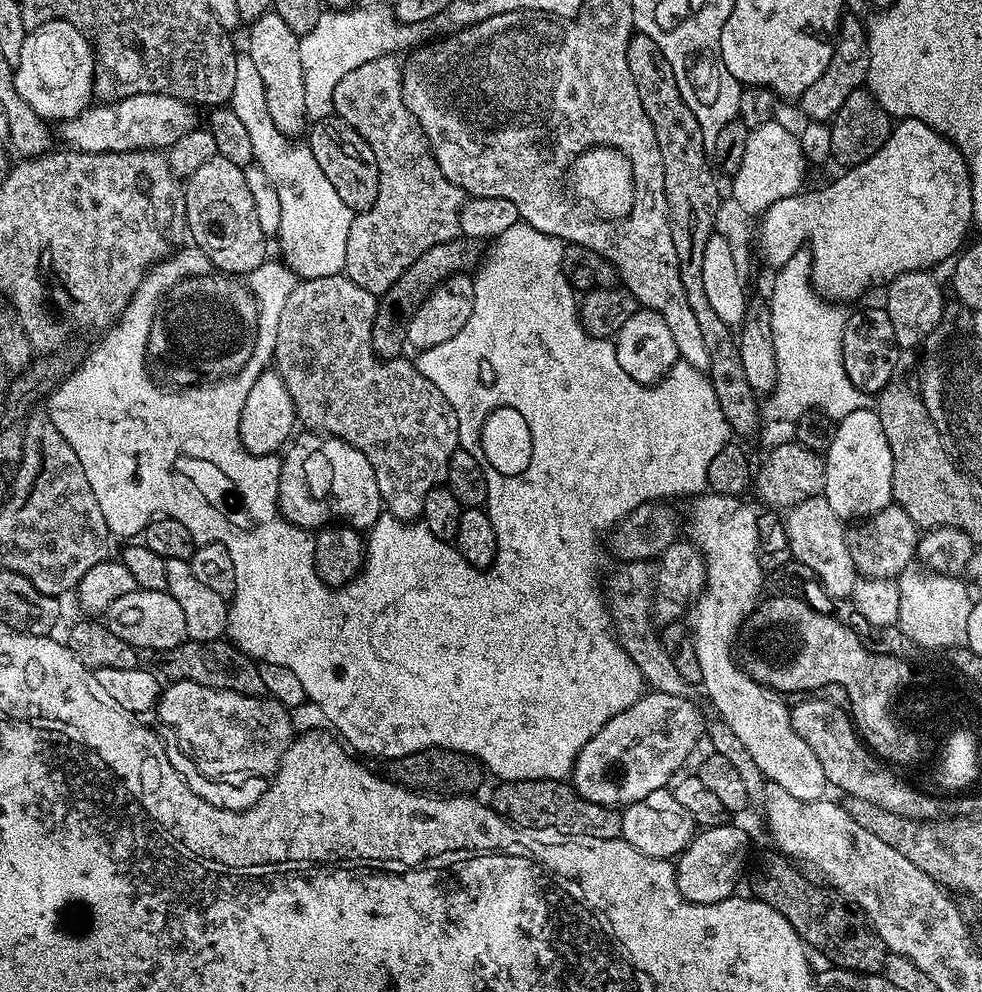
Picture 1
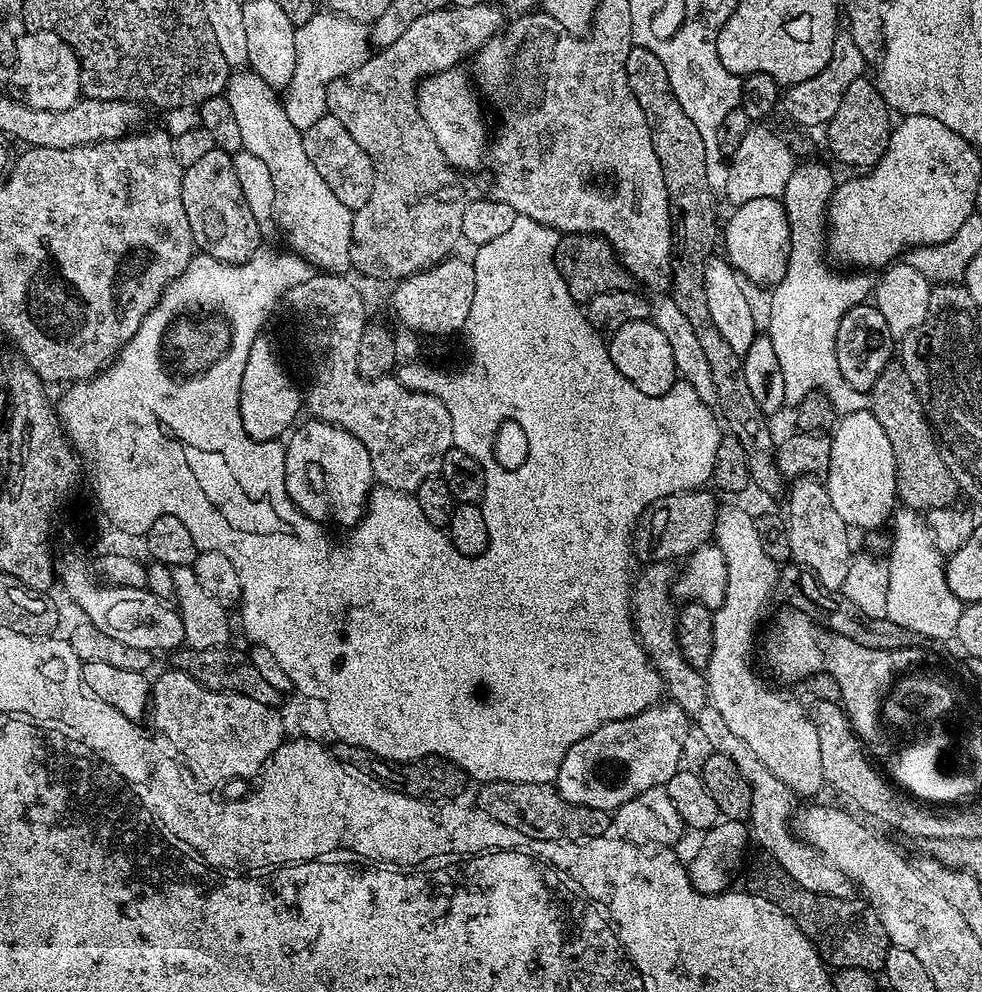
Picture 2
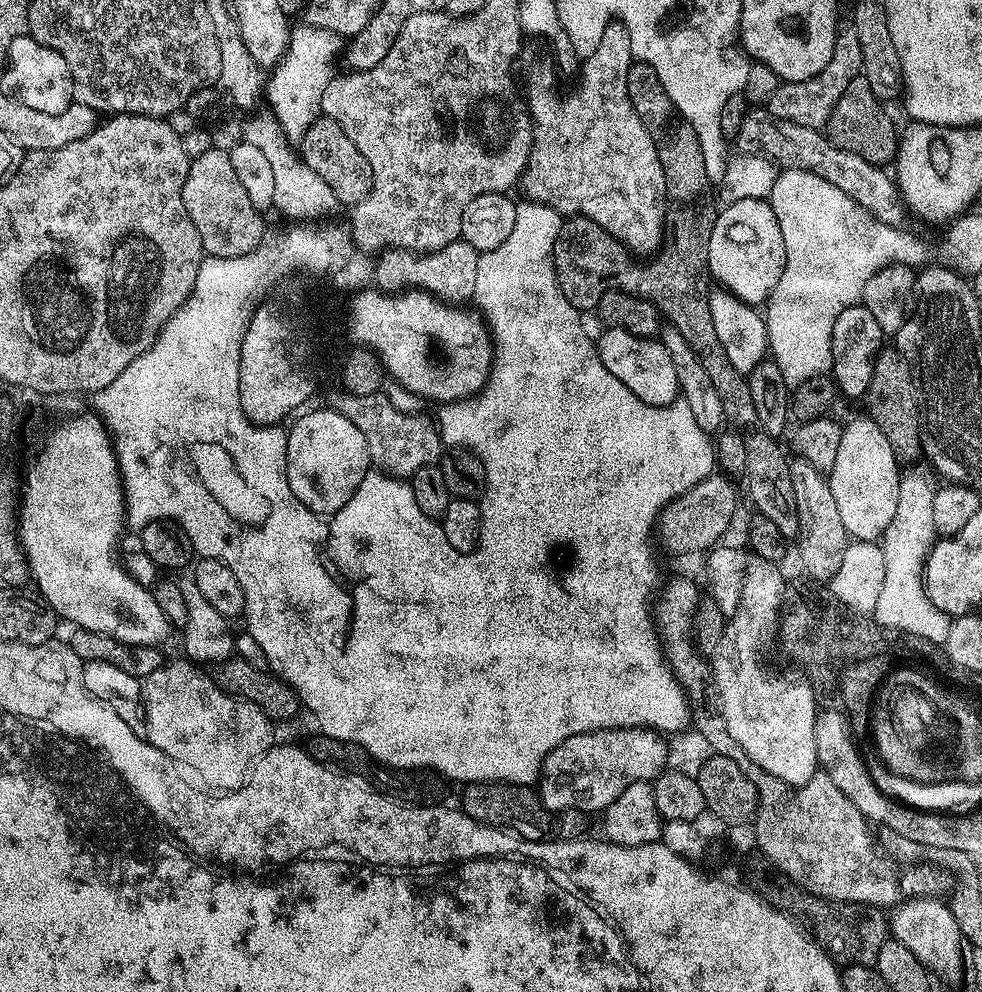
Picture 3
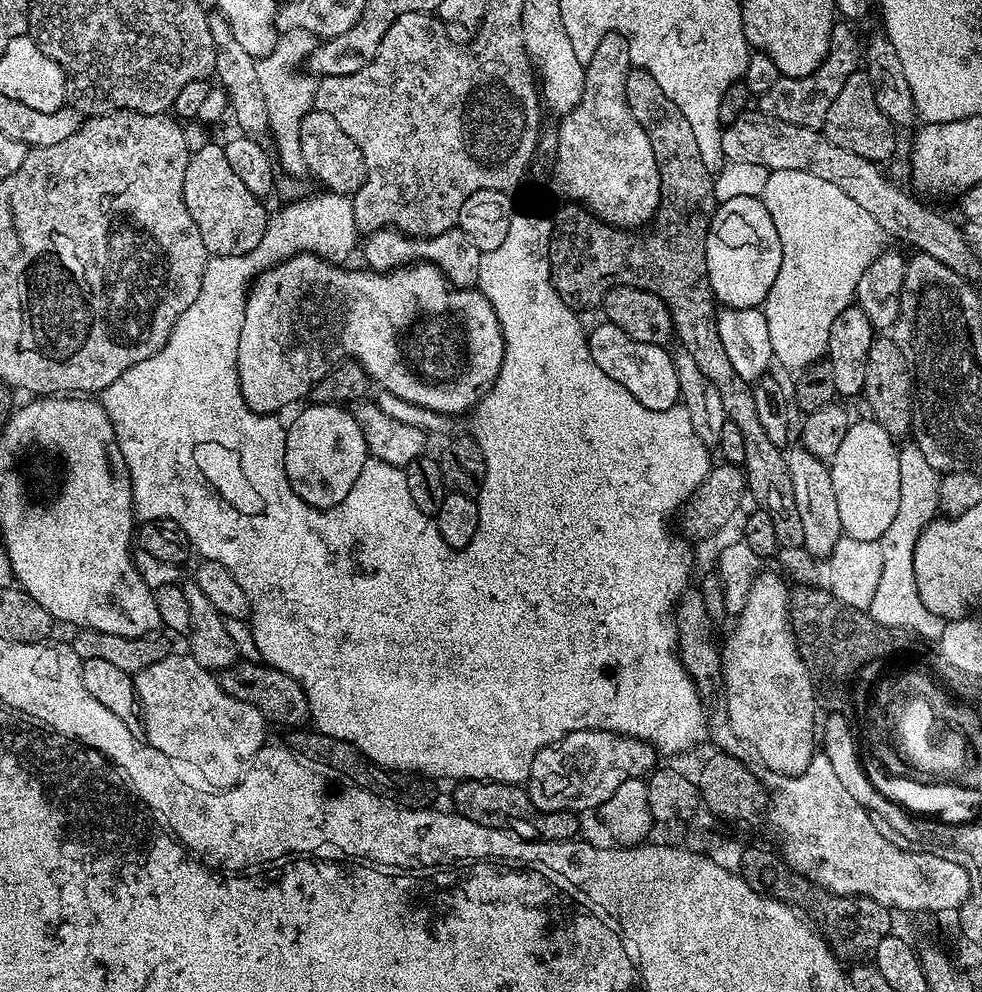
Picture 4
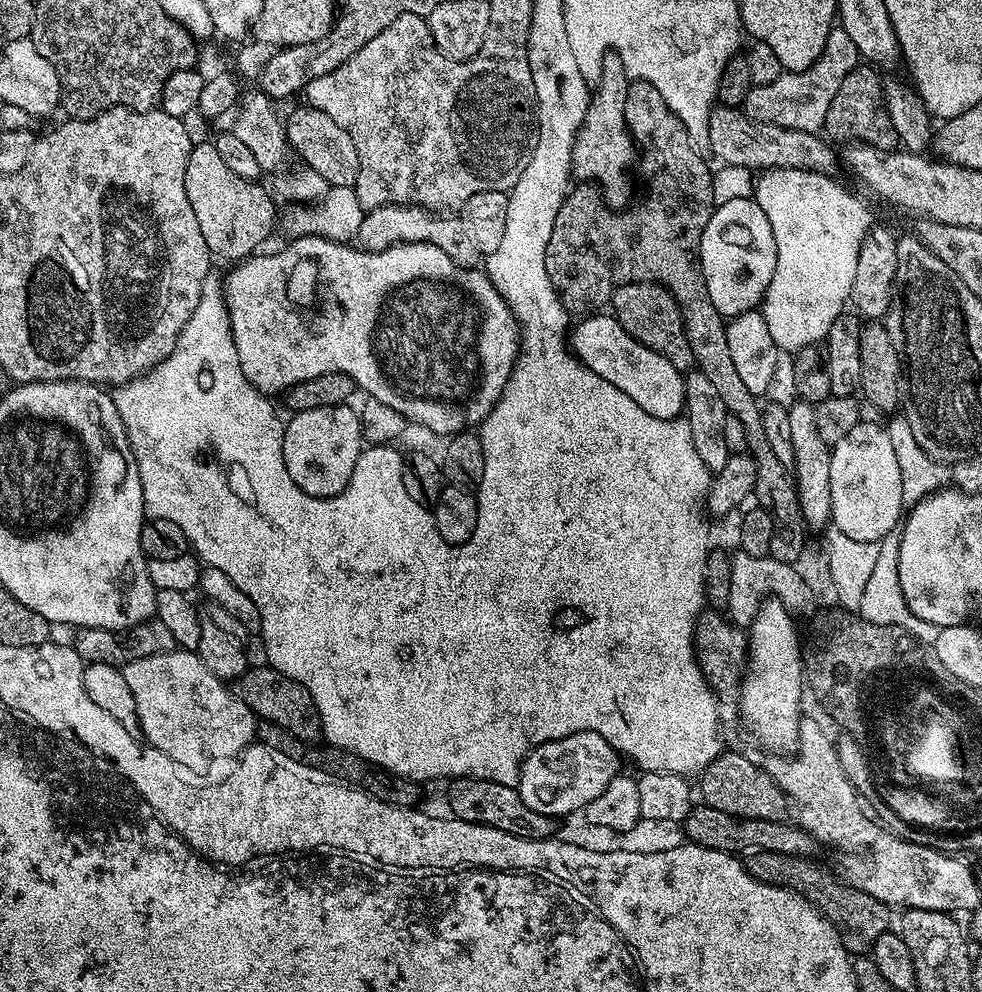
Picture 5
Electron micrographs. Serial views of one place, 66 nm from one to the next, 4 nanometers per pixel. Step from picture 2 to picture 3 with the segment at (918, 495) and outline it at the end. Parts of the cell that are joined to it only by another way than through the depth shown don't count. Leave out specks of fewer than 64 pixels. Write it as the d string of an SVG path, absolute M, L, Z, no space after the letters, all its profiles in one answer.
M895 346L881 348L874 362L874 378L870 378L870 386L866 403L867 415L886 434L886 442L894 450L897 461L921 459L922 445L920 434L922 431L922 417L917 393L913 388L914 377L912 367L906 362L904 353Z

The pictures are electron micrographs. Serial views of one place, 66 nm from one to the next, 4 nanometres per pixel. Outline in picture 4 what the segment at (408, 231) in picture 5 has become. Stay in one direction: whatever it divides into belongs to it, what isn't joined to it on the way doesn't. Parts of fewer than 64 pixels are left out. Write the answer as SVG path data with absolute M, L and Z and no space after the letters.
M459 227L427 238L413 238L396 231L395 228L383 228L381 232L371 233L363 241L362 252L363 248L364 260L368 263L365 265L369 269L391 270L411 265L413 262L427 262L439 269L449 284L457 289L472 290L476 288L478 266L480 265L482 253L478 250L478 246L474 246L474 242L470 242L470 238L466 233L460 231Z

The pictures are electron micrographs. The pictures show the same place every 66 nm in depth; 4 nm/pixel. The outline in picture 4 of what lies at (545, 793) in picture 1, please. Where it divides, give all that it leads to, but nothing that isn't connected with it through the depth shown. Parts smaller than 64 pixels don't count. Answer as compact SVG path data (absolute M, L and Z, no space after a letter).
M462 780L455 785L456 805L454 811L458 816L478 822L478 826L501 828L520 836L523 840L547 842L550 840L577 839L581 817L575 812L543 812L532 804L527 787L519 784L503 784L493 780Z

